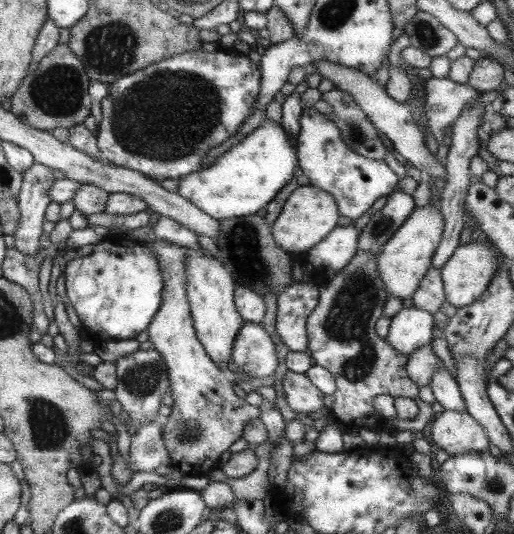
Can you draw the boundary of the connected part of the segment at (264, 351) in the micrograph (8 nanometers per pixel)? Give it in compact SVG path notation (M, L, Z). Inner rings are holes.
M243 322L232 342L231 360L248 378L269 378L276 368L276 350L260 324Z

